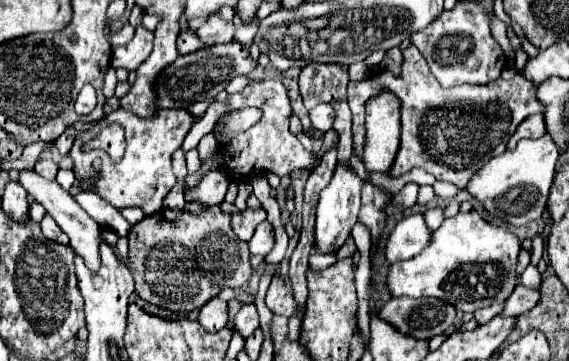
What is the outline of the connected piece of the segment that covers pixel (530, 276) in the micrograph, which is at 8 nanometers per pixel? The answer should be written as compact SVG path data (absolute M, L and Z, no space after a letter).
M529 264L529 266L525 268L525 272L521 274L521 282L527 284L527 286L539 286L539 282L541 282L541 274L537 272L537 268L535 268L533 264Z

